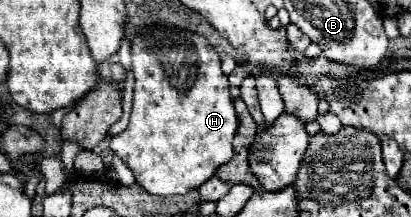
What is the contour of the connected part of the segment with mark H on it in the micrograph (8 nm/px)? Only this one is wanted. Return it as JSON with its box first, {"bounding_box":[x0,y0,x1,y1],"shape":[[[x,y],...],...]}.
{"bounding_box":[109,26,237,196],"shape":[[[153,26],[133,38],[131,72],[135,76],[135,94],[129,126],[109,136],[113,150],[135,174],[135,180],[157,196],[185,194],[189,188],[201,186],[215,170],[233,156],[233,136],[237,132],[237,112],[229,94],[229,80],[221,70],[221,60],[205,36],[181,30]]]}

